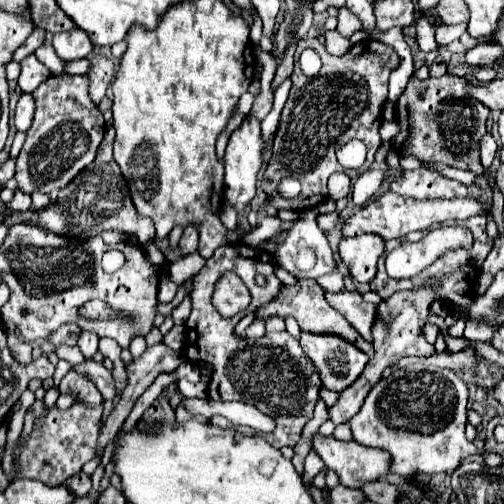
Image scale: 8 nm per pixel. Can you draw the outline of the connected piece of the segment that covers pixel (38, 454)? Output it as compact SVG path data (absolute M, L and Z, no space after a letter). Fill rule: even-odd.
M34 402L34 414L42 416L46 414L46 422L42 430L32 432L32 438L26 442L26 446L16 448L16 456L20 456L22 472L16 470L16 478L22 474L24 478L36 478L48 486L64 484L68 478L80 472L82 464L92 460L96 456L96 442L100 432L100 418L102 418L102 406L88 408L80 402L74 402L68 410L52 408L50 412L44 410L44 402Z

